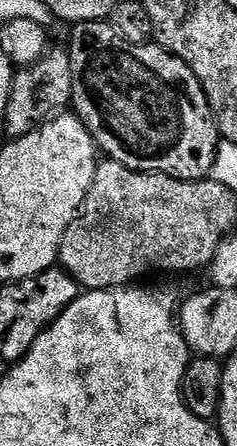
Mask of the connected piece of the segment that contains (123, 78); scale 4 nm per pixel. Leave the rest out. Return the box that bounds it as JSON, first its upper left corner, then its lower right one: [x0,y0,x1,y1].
[70,21,220,182]

